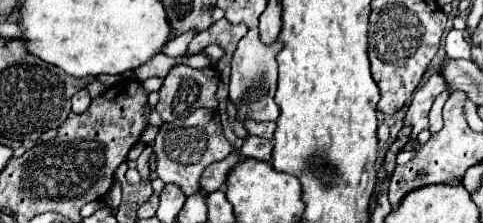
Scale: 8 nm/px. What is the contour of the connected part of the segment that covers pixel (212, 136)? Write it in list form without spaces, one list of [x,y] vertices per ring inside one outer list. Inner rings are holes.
[[[198,108],[186,120],[174,120],[174,122],[162,124],[156,134],[152,150],[154,150],[154,158],[156,158],[158,178],[162,182],[178,184],[186,196],[192,196],[200,188],[198,182],[200,182],[202,170],[216,160],[224,160],[228,154],[234,152],[234,146],[226,140],[224,132],[222,132],[218,112]]]

